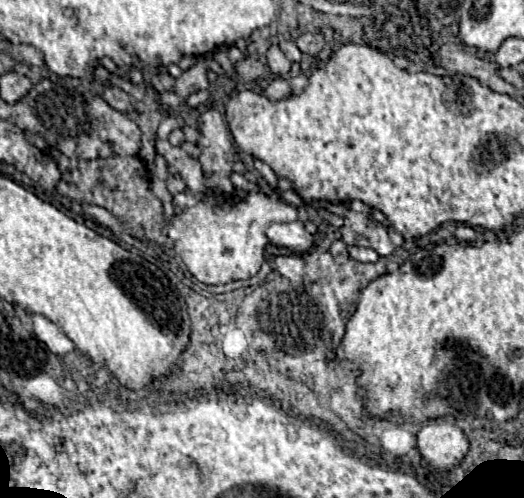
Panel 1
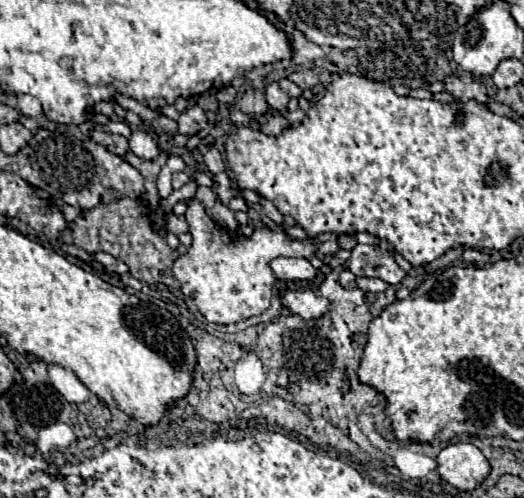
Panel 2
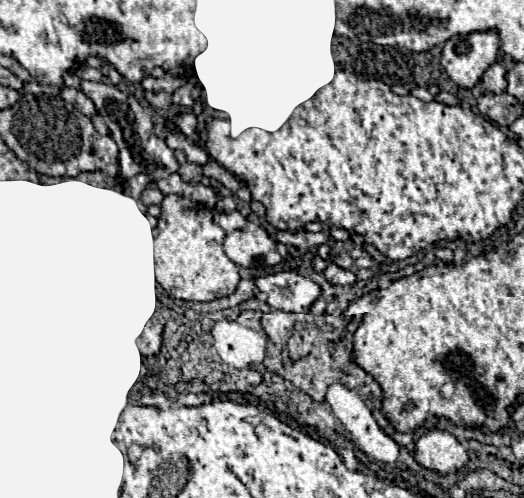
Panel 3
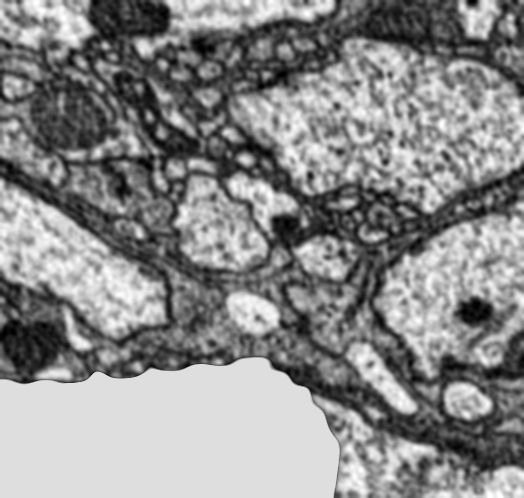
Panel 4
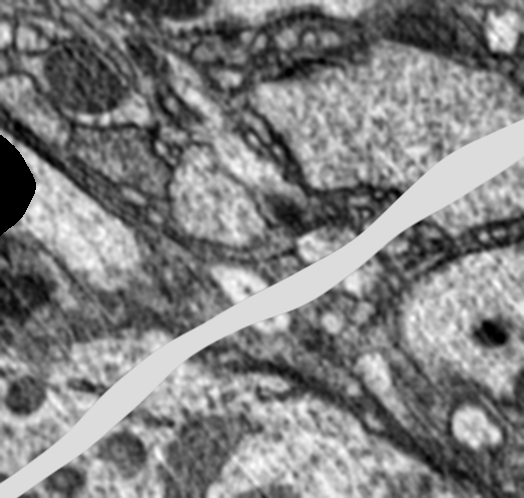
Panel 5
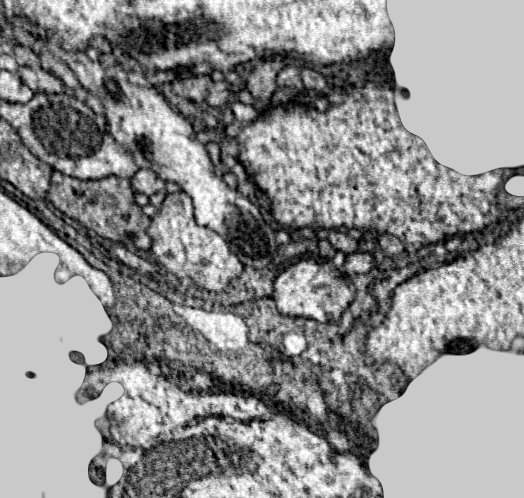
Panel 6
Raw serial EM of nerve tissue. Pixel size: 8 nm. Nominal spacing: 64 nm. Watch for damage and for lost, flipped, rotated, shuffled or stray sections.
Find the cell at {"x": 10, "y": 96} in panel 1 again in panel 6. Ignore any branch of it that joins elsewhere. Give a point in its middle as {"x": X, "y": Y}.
{"x": 10, "y": 85}

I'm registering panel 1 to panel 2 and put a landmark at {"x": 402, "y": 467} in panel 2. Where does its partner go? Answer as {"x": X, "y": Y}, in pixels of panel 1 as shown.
{"x": 382, "y": 439}

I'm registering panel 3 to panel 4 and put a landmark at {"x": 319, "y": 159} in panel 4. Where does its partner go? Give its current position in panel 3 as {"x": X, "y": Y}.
{"x": 294, "y": 194}

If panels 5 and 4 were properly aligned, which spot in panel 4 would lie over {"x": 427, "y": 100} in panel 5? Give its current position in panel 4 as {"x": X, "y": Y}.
{"x": 409, "y": 97}

